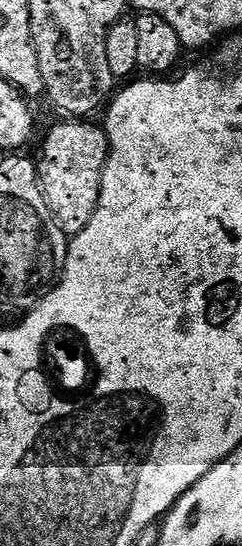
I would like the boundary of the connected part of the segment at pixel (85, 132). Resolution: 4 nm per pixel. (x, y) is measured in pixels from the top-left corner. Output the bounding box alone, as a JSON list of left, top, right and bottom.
[38,120,107,236]

